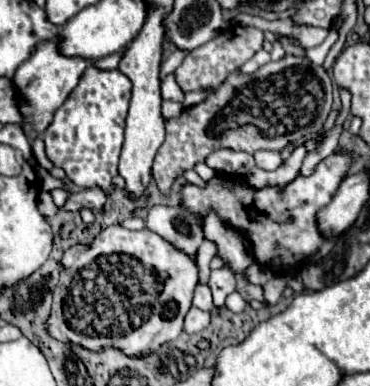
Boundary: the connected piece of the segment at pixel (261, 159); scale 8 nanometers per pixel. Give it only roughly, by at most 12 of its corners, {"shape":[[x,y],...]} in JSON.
{"shape":[[295,145],[283,151],[255,153],[255,163],[261,169],[274,171],[290,156]]}

